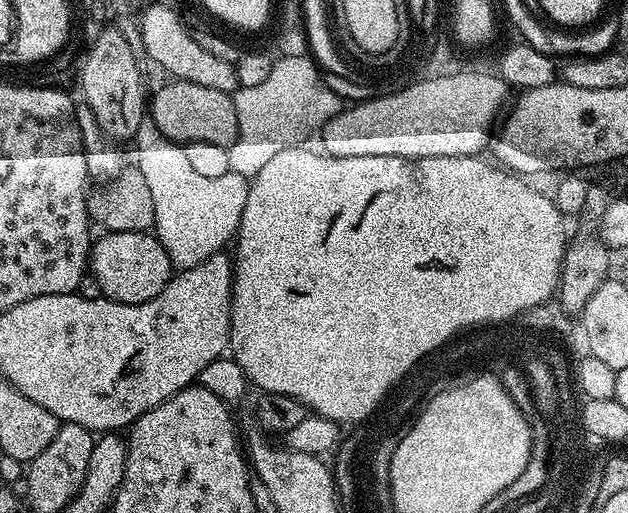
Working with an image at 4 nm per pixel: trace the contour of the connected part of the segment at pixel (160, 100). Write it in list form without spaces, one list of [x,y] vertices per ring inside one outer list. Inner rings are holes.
[[[176,79],[168,82],[157,94],[151,97],[151,116],[155,127],[168,141],[188,143],[202,141],[215,143],[228,149],[239,135],[239,119],[232,96],[211,87],[199,87],[199,83],[187,83]]]

